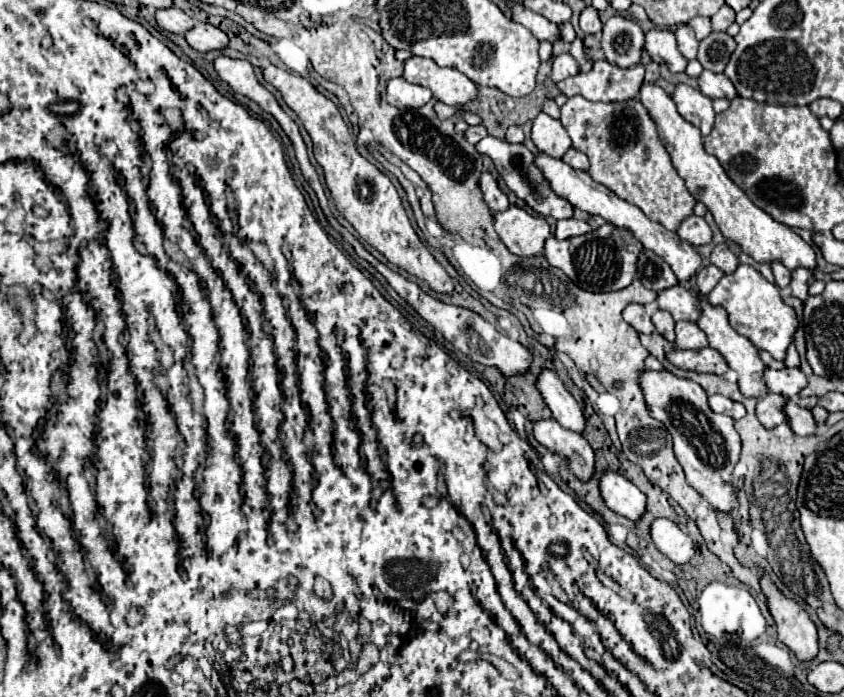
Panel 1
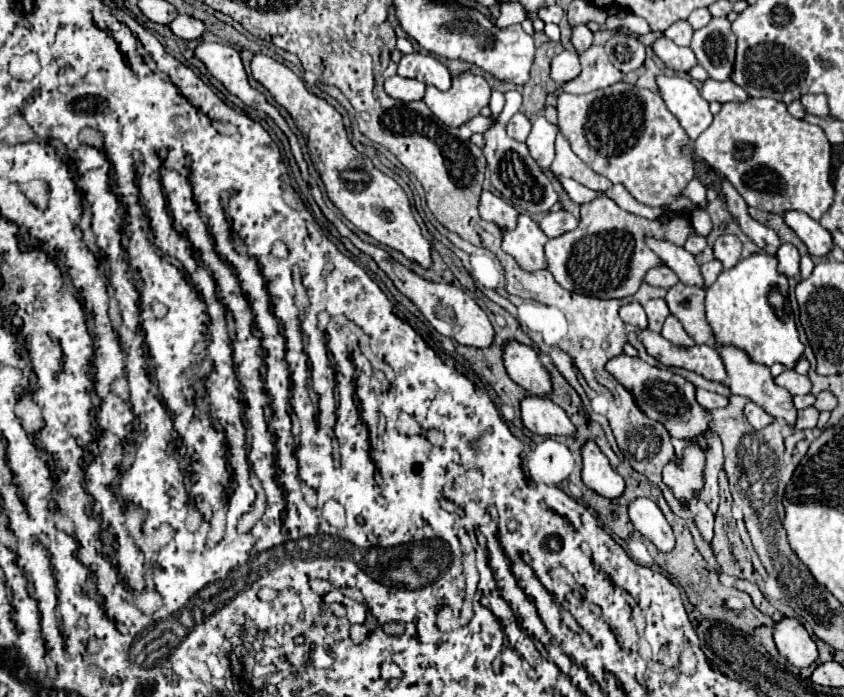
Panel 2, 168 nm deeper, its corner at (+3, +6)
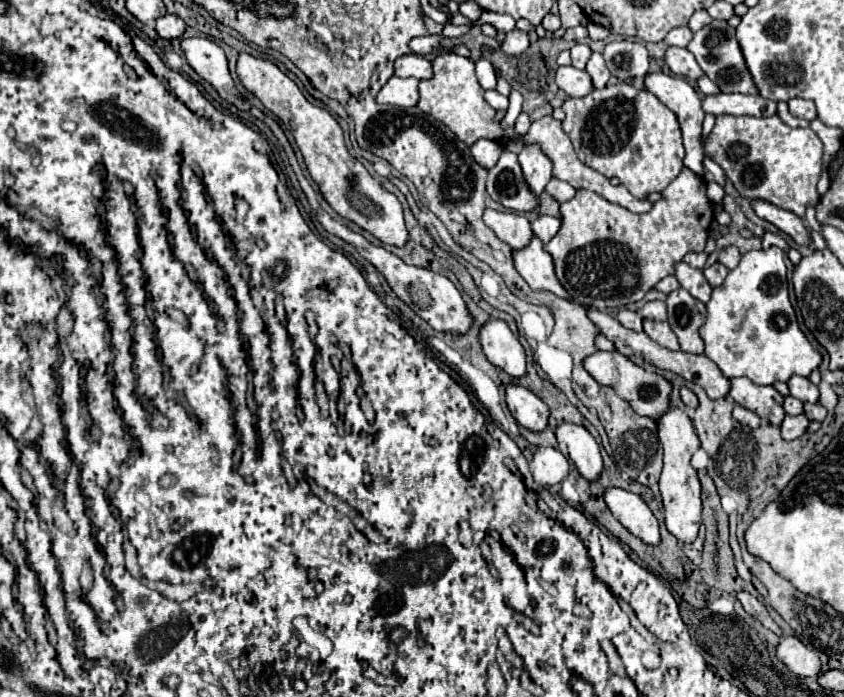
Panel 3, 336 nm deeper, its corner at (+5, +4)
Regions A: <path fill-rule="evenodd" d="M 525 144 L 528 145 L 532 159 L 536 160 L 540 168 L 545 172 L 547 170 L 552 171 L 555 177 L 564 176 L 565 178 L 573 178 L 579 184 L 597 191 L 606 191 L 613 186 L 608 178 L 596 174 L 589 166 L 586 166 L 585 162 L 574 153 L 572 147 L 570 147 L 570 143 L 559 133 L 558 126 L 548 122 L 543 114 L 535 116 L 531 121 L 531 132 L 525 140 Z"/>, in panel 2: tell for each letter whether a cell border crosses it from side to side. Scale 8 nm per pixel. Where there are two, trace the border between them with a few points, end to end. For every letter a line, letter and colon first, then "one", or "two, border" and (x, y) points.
A: two, border (558, 132), (554, 140), (554, 158), (549, 165), (549, 169)

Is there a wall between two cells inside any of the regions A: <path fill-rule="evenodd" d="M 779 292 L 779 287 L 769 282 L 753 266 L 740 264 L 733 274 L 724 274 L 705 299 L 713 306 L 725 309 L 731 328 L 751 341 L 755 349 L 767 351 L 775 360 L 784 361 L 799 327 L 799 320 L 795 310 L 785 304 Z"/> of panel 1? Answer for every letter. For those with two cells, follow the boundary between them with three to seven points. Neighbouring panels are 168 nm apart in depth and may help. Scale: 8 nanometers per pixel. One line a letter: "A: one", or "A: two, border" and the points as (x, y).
A: one

